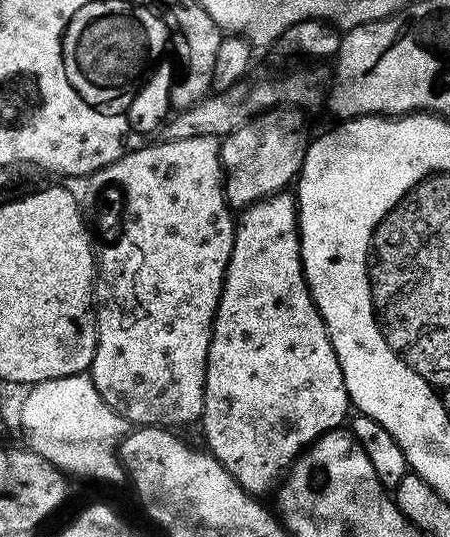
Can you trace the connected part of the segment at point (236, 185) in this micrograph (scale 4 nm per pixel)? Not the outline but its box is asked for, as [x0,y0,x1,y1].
[220,110,311,210]

